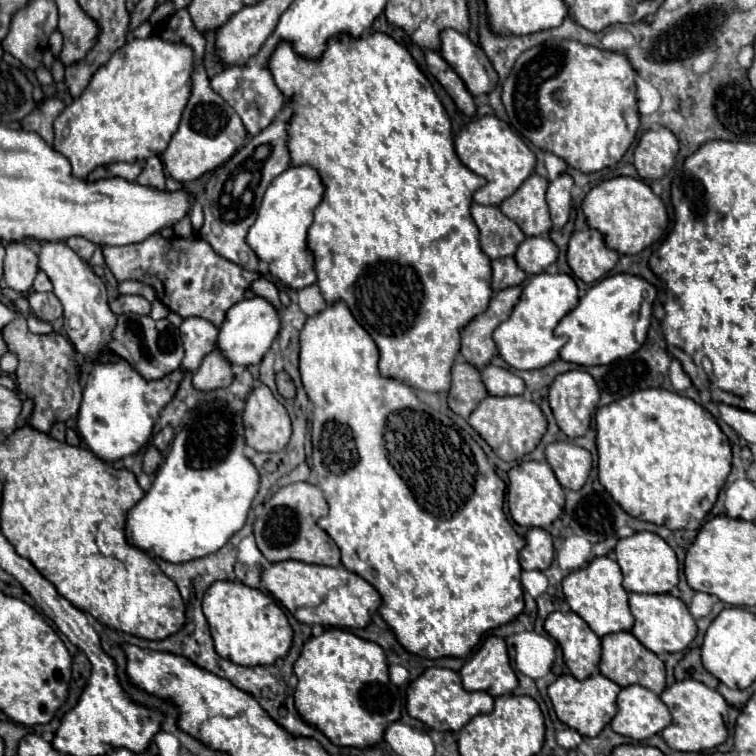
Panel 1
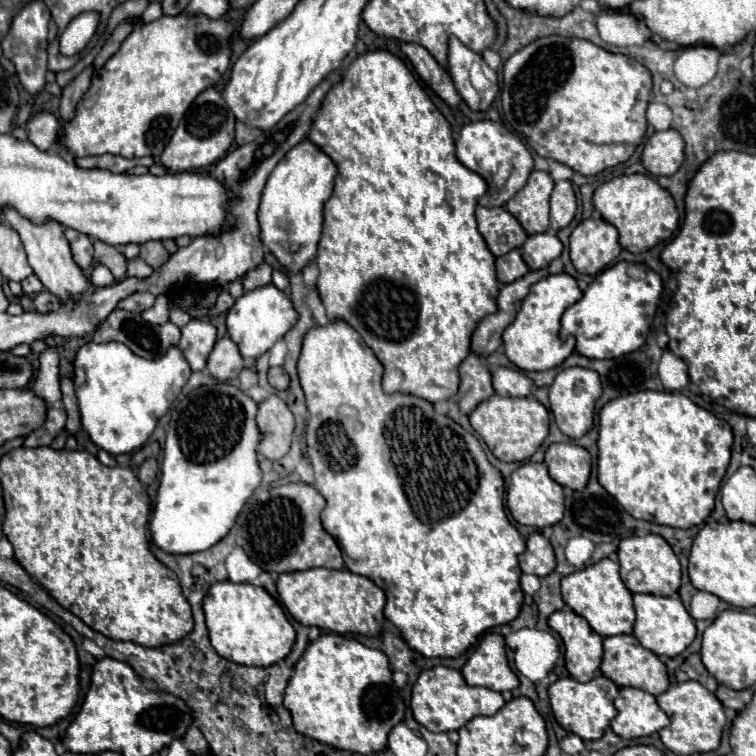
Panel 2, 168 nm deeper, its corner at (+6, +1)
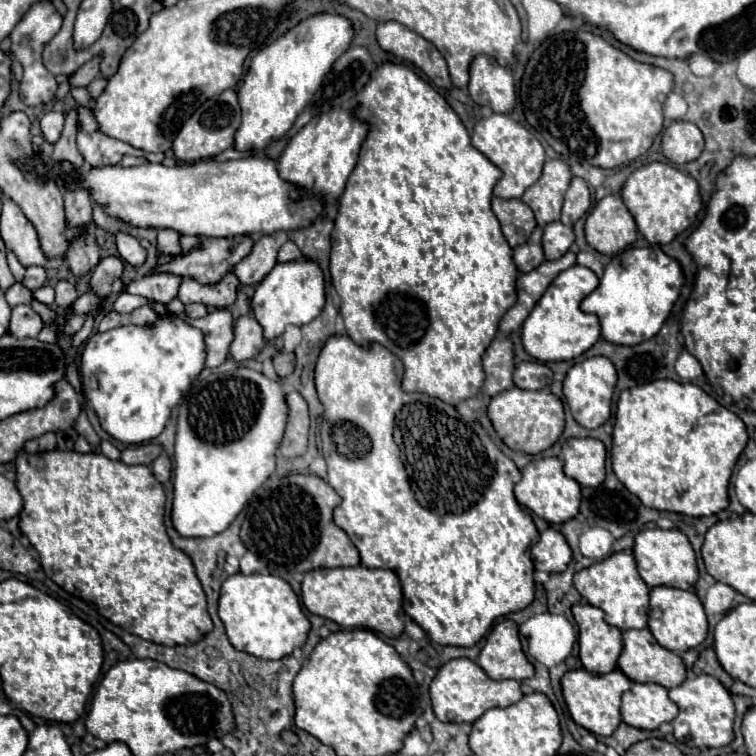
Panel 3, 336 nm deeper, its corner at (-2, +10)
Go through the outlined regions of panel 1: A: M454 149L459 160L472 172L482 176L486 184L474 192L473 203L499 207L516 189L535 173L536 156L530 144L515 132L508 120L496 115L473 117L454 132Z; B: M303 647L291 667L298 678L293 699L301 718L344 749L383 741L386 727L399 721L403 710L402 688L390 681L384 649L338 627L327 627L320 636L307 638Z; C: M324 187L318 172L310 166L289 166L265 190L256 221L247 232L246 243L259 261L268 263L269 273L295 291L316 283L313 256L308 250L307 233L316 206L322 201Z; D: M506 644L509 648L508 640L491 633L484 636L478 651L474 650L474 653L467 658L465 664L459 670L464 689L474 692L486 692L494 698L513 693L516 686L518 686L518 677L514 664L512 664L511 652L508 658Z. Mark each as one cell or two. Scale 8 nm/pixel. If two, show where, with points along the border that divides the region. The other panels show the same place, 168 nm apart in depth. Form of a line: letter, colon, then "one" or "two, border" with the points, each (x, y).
A: one
B: one
C: one
D: one

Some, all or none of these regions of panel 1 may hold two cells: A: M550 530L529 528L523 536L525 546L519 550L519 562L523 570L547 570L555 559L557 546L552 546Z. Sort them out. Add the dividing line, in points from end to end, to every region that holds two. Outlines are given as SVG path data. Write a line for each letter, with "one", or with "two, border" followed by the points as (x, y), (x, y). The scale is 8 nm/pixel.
A: one

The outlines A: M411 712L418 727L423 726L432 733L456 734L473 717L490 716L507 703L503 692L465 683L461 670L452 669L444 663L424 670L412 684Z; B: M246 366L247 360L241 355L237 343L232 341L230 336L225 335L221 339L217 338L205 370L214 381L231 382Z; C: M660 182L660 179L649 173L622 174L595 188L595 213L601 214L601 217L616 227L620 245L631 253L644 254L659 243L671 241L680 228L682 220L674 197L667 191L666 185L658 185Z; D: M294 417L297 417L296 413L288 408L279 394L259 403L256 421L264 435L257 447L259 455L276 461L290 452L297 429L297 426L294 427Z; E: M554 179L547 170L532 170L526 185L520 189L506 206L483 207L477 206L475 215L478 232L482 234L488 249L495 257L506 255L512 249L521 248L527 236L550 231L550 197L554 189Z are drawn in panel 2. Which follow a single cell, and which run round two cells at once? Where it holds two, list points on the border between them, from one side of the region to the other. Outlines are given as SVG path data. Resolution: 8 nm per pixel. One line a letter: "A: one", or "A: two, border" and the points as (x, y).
A: one
B: one
C: one
D: one
E: two, border (505, 206), (518, 221), (527, 235)

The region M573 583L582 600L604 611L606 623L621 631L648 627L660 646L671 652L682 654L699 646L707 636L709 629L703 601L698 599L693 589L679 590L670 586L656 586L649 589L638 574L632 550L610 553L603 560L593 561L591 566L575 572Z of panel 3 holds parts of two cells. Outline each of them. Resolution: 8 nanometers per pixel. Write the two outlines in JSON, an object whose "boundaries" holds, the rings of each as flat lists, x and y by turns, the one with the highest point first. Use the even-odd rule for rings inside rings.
{"boundaries":[[[632,550,610,553,603,560,575,572,573,583,582,600,604,611,606,623,621,631,647,627,649,586,638,574]],[[656,586,649,592,647,627,660,646,671,652,682,654,699,646,709,629,703,601,698,599,693,589,679,590,670,586]]]}

